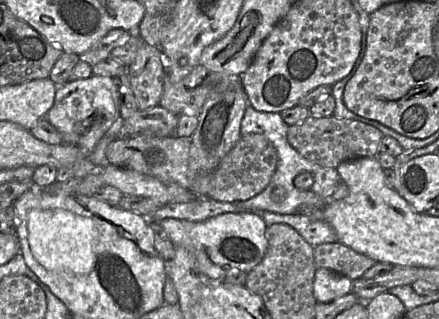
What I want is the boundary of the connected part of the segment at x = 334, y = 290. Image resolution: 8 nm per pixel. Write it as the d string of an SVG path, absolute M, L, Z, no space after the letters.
M317 268L313 295L317 302L327 303L352 293L353 280L325 268Z

